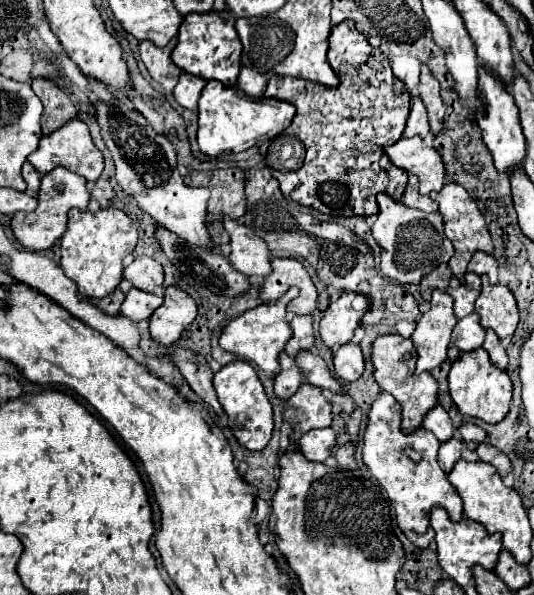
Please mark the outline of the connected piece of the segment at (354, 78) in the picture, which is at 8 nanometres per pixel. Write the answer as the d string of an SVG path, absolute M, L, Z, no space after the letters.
M343 21L331 29L329 37L329 63L339 77L337 87L325 87L317 83L307 83L303 79L291 77L271 77L265 89L265 97L275 97L295 105L297 115L293 123L287 127L287 135L301 139L305 145L305 159L297 171L289 173L273 173L273 177L281 183L281 191L287 199L297 201L299 205L311 207L319 213L351 217L351 215L371 215L377 213L377 193L387 193L393 199L401 199L403 189L407 185L407 173L395 167L385 155L383 147L397 141L405 129L407 113L409 113L409 93L405 85L393 75L387 55L379 49L371 47L367 39L355 29L353 21Z

